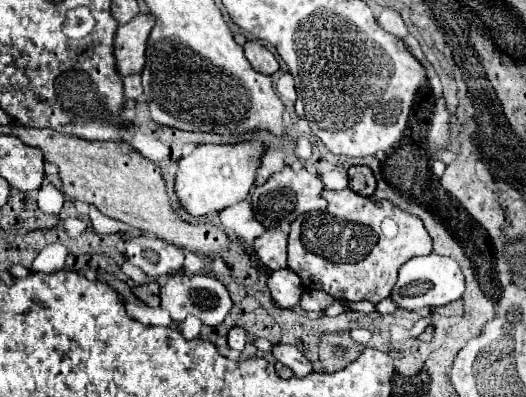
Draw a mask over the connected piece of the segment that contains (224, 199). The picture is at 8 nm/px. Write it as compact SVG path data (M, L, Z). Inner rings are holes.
M256 140L244 144L196 146L188 156L184 156L178 162L178 172L174 178L176 198L190 216L206 216L220 212L248 196L248 190L256 180L260 158L262 158L262 144Z

